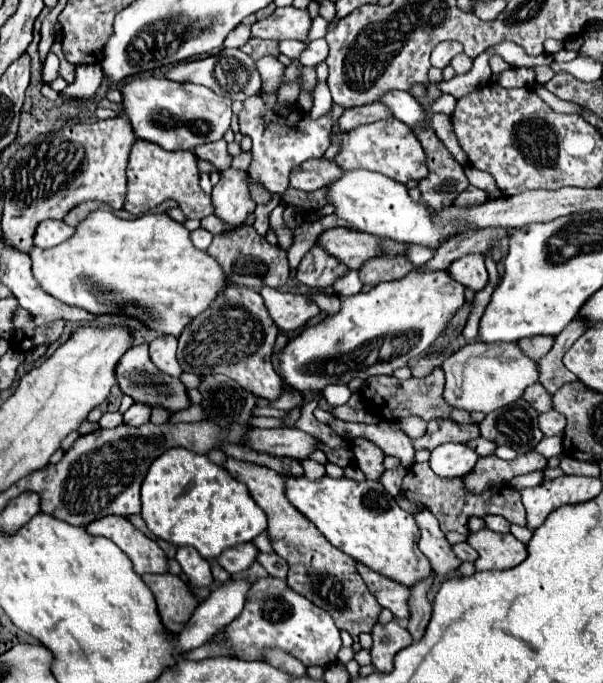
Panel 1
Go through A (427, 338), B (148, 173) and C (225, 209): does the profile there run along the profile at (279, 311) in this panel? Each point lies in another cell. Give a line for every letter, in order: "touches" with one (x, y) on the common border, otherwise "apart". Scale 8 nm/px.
A: touches (299, 328)
B: apart
C: apart

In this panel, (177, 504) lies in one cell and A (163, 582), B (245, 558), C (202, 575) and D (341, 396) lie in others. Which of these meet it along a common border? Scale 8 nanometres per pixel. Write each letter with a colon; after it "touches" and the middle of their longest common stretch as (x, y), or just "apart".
A: apart
B: touches (232, 547)
C: touches (197, 551)
D: apart

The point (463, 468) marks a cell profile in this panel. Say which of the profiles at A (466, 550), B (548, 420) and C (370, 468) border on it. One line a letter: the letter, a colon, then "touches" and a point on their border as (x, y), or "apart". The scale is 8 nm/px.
A: apart
B: apart
C: apart

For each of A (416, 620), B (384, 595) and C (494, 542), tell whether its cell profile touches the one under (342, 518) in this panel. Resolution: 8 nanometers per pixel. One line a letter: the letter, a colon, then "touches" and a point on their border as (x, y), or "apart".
A: touches (421, 582)
B: touches (383, 575)
C: apart

